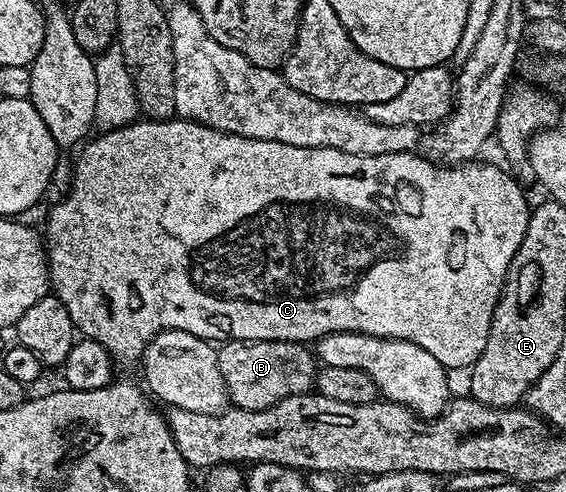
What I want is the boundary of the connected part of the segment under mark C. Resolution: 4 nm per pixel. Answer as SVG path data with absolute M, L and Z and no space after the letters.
M178 116L168 121L135 120L130 125L108 129L103 132L100 138L93 138L82 147L82 150L84 149L83 155L80 156L79 163L75 166L75 179L71 182L71 195L64 202L57 203L52 208L51 215L48 218L46 215L45 247L47 261L50 263L50 285L53 287L53 294L68 309L74 329L84 339L100 342L105 349L110 351L114 361L119 364L121 362L138 363L143 357L143 347L148 346L152 338L162 330L184 330L193 336L214 340L219 344L228 340L273 340L274 342L311 344L327 334L361 333L368 334L371 337L412 341L413 344L425 348L430 355L435 356L441 365L446 368L452 368L452 366L470 367L472 363L477 361L486 344L487 334L490 332L491 318L495 314L499 285L501 285L501 280L505 278L507 269L510 267L508 257L515 251L517 239L526 230L532 212L532 207L527 206L527 198L523 195L524 187L507 170L505 172L501 167L490 166L487 162L481 162L482 160L465 162L463 165L440 165L429 161L429 159L420 158L415 152L365 156L364 154L341 152L337 148L329 148L328 146L294 146L293 144L281 144L280 142L266 142L265 140L253 140L236 134L222 134L219 130L203 126L199 122L186 121Z

